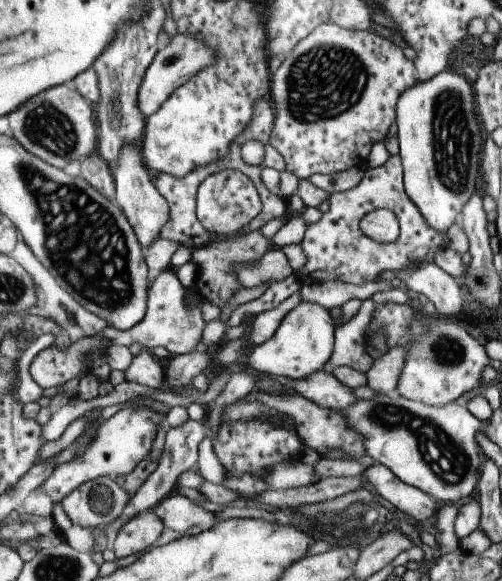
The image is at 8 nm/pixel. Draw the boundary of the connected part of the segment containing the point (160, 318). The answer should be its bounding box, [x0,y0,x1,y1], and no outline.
[101,267,205,357]

